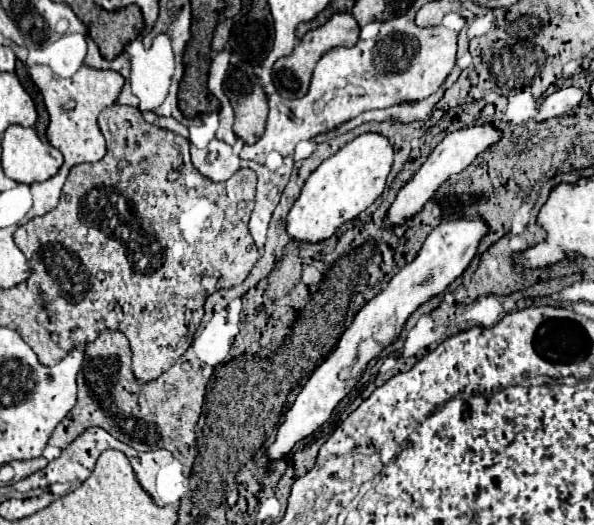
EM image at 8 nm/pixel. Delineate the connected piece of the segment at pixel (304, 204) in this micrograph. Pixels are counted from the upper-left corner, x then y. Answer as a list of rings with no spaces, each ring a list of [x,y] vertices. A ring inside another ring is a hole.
[[[365,132],[345,144],[331,158],[323,160],[319,168],[307,178],[299,198],[287,214],[287,232],[295,240],[321,242],[335,234],[335,230],[371,206],[385,190],[385,180],[393,164],[391,142],[377,132]]]

